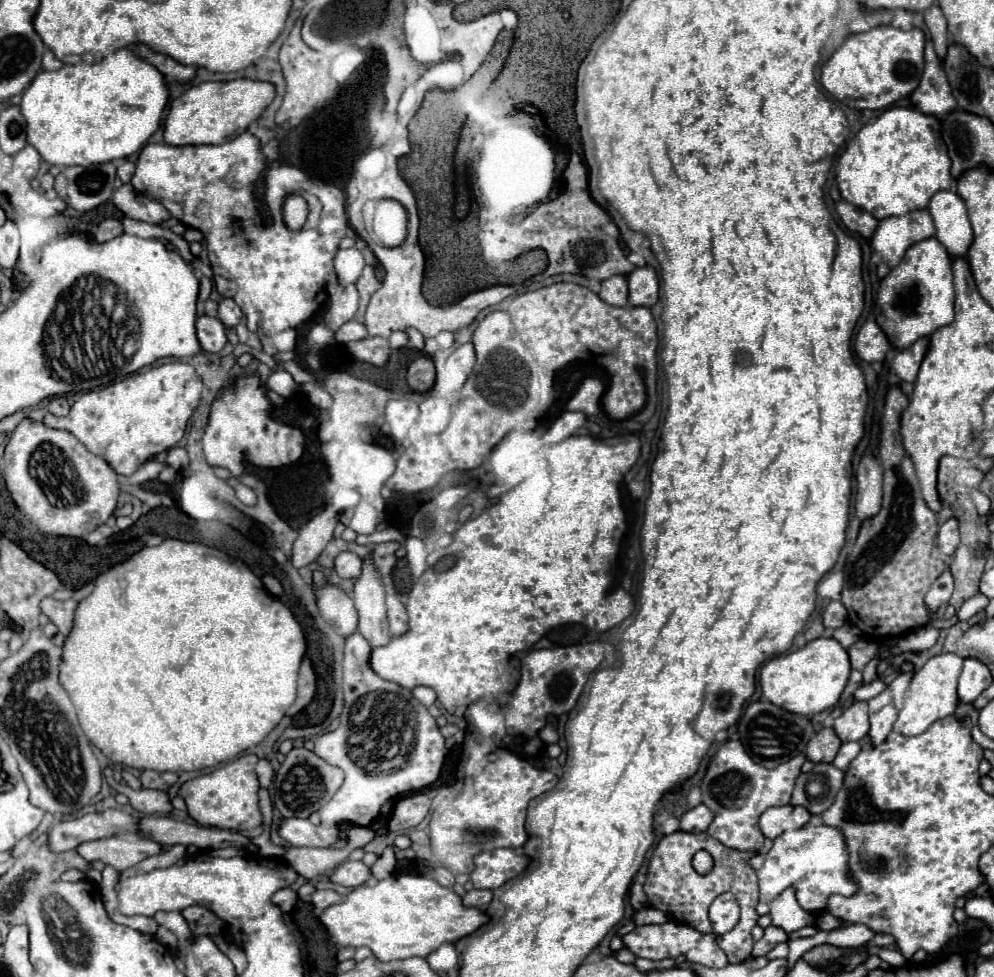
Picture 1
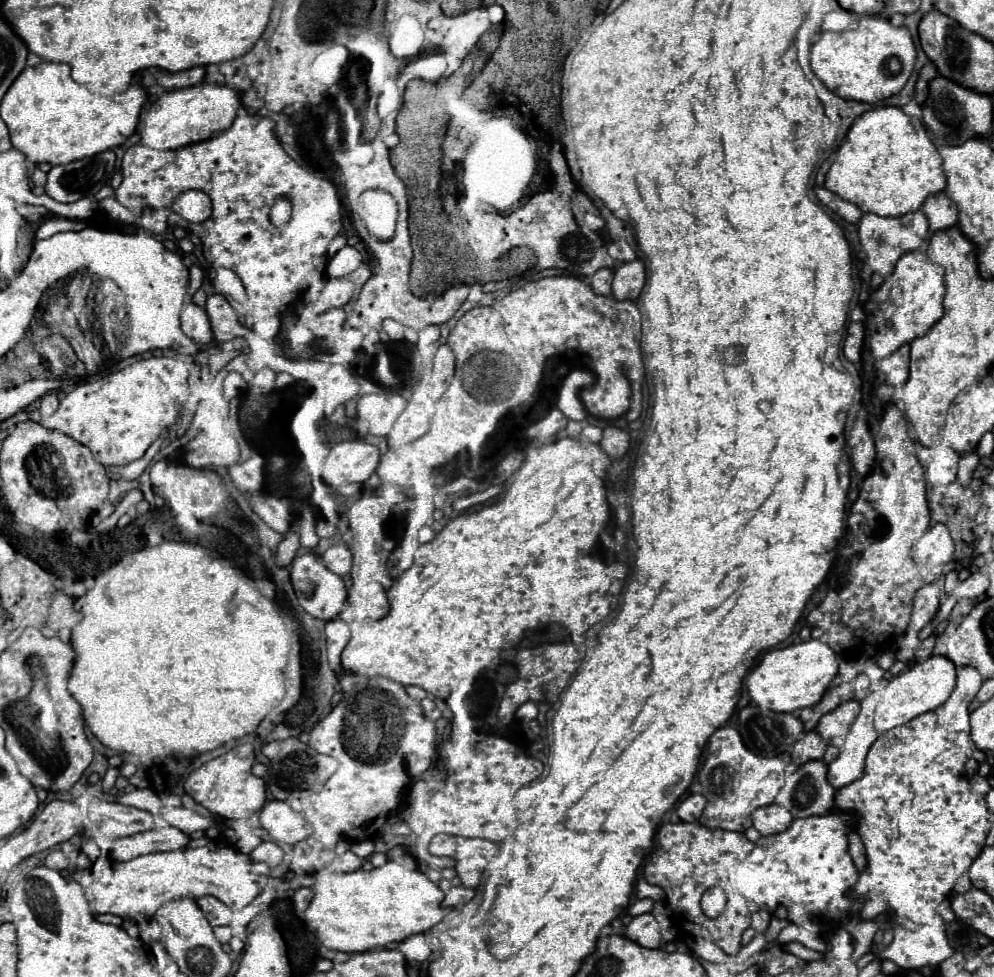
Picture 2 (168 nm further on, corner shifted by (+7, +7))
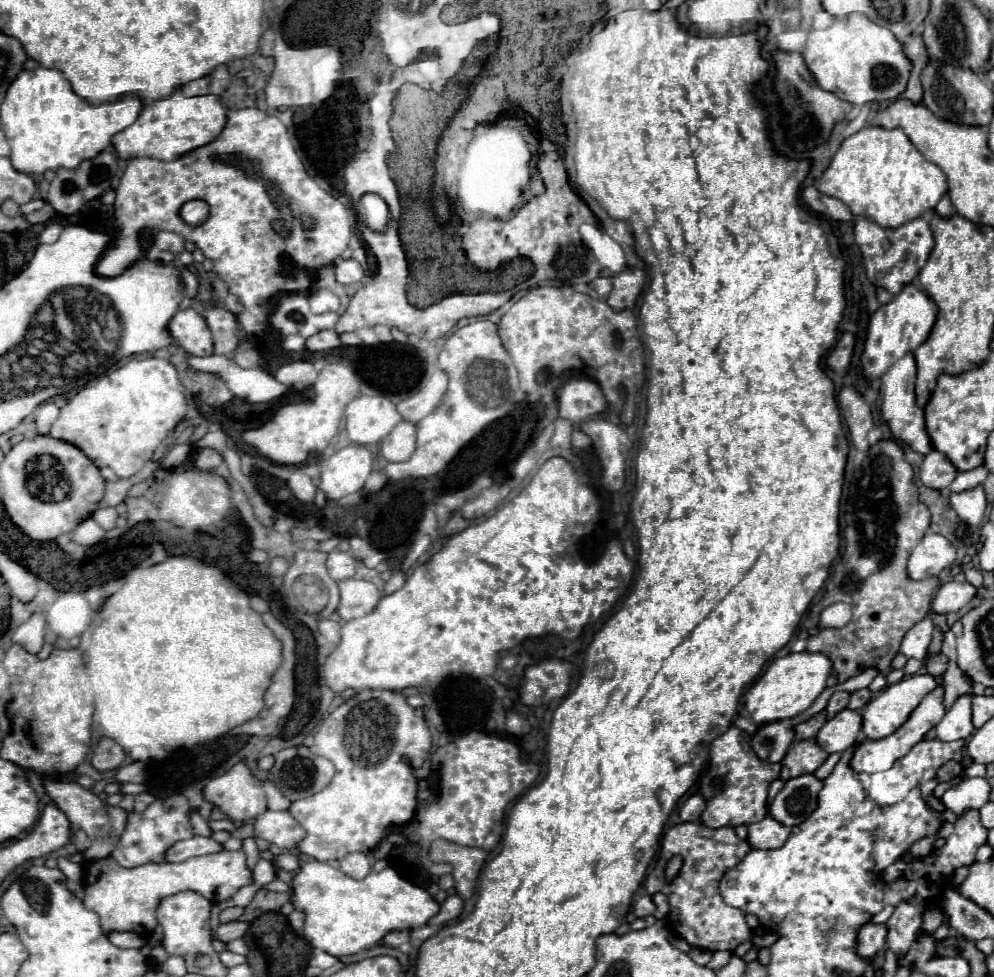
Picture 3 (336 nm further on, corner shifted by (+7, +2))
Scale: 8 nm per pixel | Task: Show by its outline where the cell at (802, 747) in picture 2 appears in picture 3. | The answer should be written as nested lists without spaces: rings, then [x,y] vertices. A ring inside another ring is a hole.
[[[802,740],[796,742],[784,762],[782,762],[782,770],[780,770],[780,778],[790,780],[802,774],[812,774],[824,760],[828,758],[828,754],[816,744],[816,740]]]

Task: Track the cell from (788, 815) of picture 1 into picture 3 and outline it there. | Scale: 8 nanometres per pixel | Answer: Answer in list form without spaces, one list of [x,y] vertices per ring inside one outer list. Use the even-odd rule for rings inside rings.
[[[766,816],[760,822],[748,826],[748,842],[752,848],[780,848],[790,834],[790,828],[776,822],[772,816]]]

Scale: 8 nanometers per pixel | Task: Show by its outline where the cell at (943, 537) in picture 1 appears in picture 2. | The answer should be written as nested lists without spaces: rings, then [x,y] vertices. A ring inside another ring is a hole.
[[[934,523],[914,545],[912,557],[920,563],[946,565],[954,555],[954,539],[944,523]]]

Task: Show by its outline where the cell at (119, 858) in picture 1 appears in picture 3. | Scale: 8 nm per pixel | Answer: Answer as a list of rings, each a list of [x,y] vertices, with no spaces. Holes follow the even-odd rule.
[[[192,836],[188,840],[180,840],[176,844],[172,844],[164,858],[166,862],[184,862],[188,858],[194,856],[204,856],[204,854],[212,854],[212,852],[220,852],[222,846],[218,842],[214,842],[212,838],[204,838],[204,836]]]

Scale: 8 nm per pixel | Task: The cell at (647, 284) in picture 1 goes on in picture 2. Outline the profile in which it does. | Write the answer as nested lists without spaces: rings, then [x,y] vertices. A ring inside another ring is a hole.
[[[642,259],[614,265],[612,293],[616,299],[640,299],[642,287],[646,283],[646,267]]]

